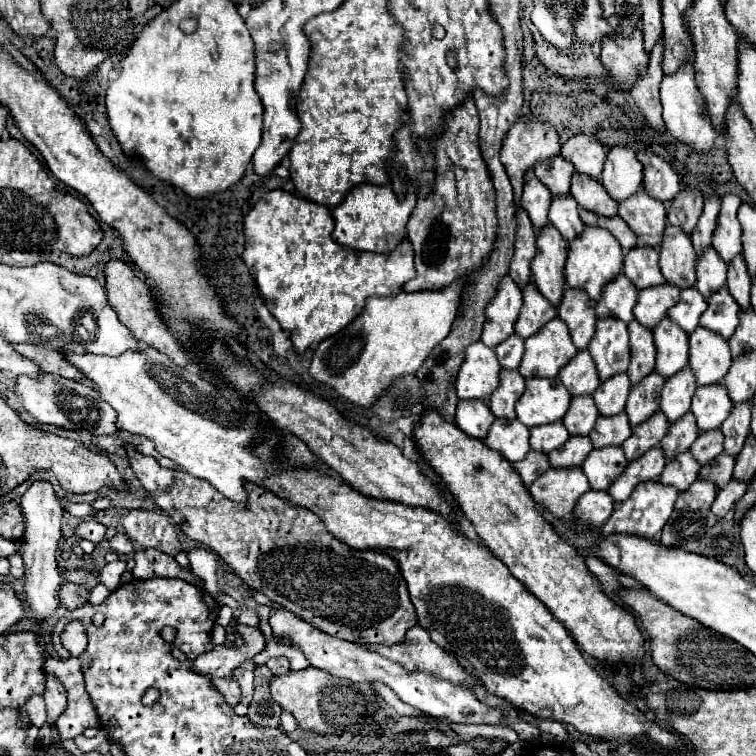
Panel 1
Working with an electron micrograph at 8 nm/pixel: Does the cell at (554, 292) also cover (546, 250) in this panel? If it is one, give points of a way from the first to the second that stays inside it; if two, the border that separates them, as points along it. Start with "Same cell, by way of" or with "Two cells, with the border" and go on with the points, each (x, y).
Same cell, by way of (556, 290)

